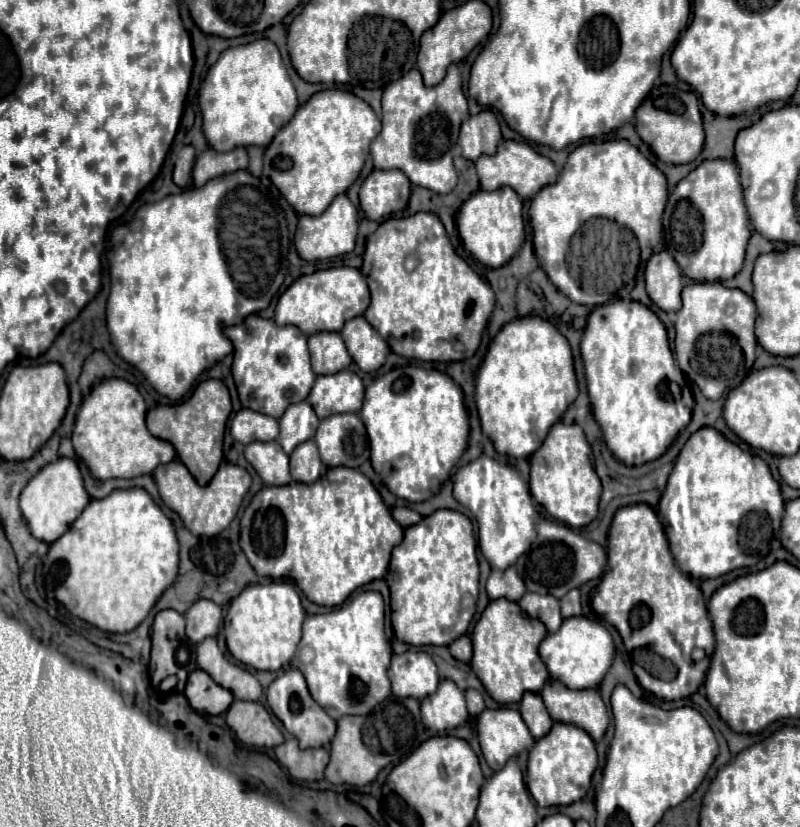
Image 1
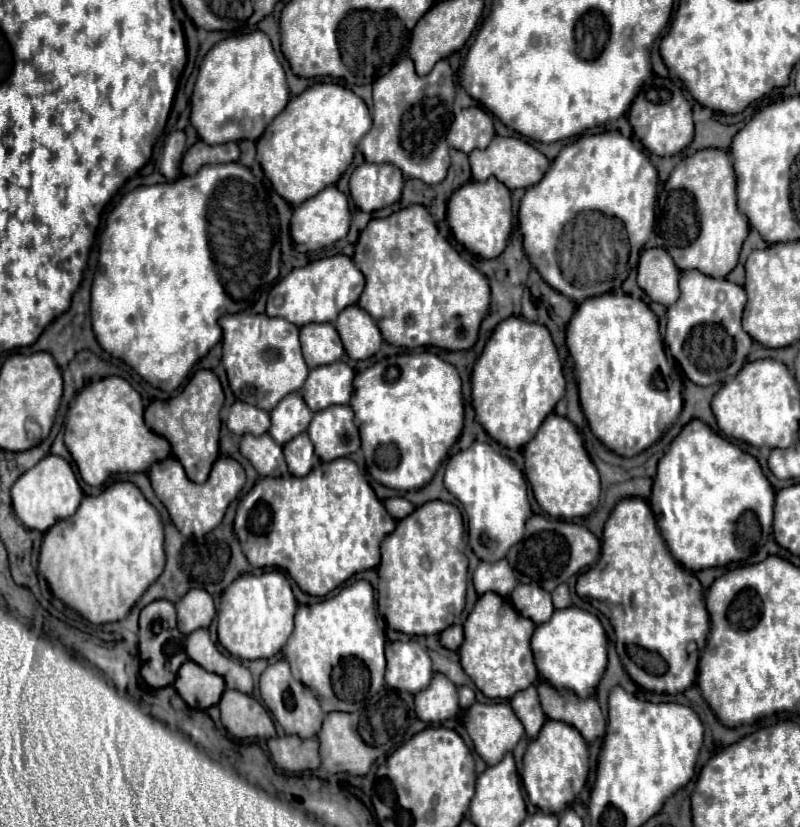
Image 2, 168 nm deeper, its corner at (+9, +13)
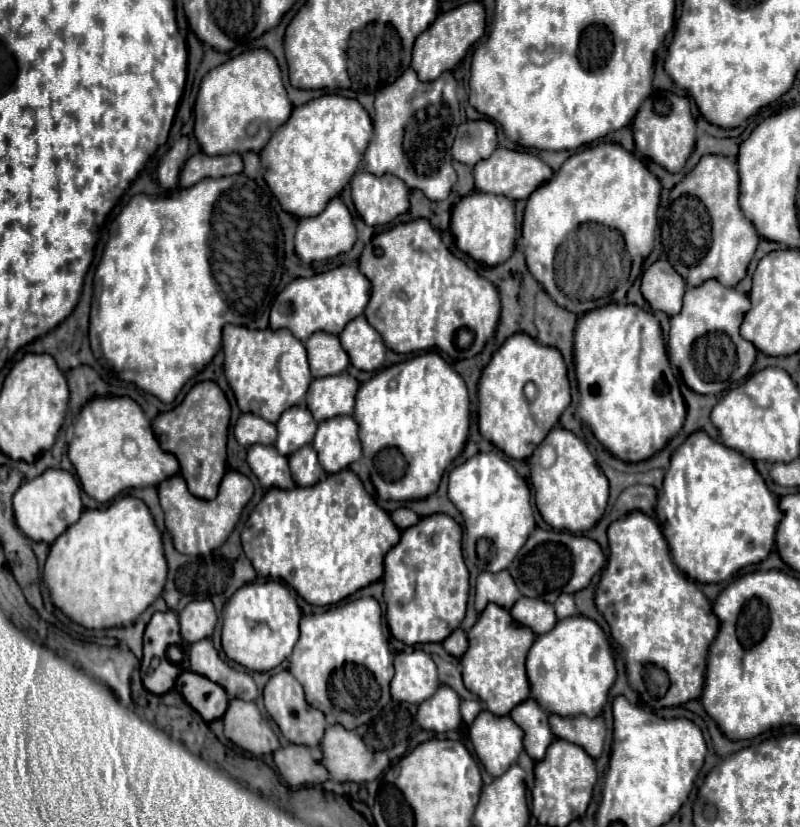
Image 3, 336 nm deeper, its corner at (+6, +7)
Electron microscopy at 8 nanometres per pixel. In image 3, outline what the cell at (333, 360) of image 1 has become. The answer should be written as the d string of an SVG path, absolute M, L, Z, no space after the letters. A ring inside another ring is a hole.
M318 331L304 345L308 351L308 363L310 363L312 377L338 375L346 371L346 367L350 365L350 359L346 351L342 351L338 335Z

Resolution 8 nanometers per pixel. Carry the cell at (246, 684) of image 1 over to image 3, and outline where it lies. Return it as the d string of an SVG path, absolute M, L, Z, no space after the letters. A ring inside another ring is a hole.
M200 639L198 643L192 643L190 669L194 673L206 675L210 681L224 687L230 699L254 701L258 695L254 679L248 673L236 671L226 661L222 661L210 639Z

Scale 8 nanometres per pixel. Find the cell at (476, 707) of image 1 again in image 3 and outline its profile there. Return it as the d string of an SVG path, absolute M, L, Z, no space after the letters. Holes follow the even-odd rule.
M462 701L462 719L464 719L464 723L472 723L474 721L474 717L478 715L478 711L480 711L482 707L480 707L480 703L478 701Z

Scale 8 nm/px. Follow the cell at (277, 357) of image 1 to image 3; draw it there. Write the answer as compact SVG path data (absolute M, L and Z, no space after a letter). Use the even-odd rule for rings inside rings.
M226 325L222 333L224 373L236 395L242 413L254 413L270 423L276 423L292 405L300 405L312 381L306 347L286 329L248 329L240 325Z

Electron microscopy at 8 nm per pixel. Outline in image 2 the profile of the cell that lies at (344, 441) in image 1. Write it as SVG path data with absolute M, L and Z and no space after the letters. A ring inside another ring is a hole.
M331 405L317 411L307 433L315 445L315 455L321 461L347 457L361 445L353 421L353 409L349 405Z

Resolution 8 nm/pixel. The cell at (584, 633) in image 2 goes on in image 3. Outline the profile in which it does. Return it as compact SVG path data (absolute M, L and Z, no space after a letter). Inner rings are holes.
M582 615L562 619L546 635L538 635L526 659L534 699L556 715L600 715L608 689L616 679L616 665L602 627Z

